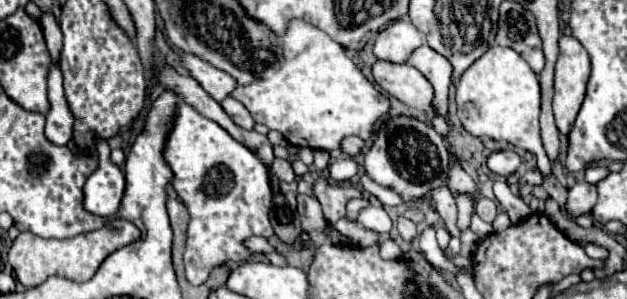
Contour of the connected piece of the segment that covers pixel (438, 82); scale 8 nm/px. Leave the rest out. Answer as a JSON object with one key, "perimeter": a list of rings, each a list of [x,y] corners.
{"perimeter":[[[424,44],[418,50],[414,50],[414,54],[408,58],[408,64],[418,68],[428,78],[428,82],[434,88],[432,106],[438,110],[438,114],[448,116],[448,94],[452,86],[452,70],[454,70],[448,58],[444,58],[428,44]]]}

